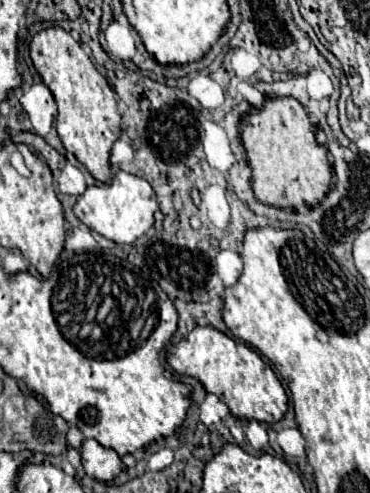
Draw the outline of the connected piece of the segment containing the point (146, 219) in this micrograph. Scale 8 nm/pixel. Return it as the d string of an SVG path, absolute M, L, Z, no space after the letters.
M119 171L111 179L111 183L87 187L87 191L77 199L73 213L91 231L95 231L95 233L103 235L105 239L111 239L119 245L125 245L125 243L137 241L141 235L145 235L153 227L153 215L157 209L159 209L159 205L157 205L155 191L151 189L151 185L137 175Z

